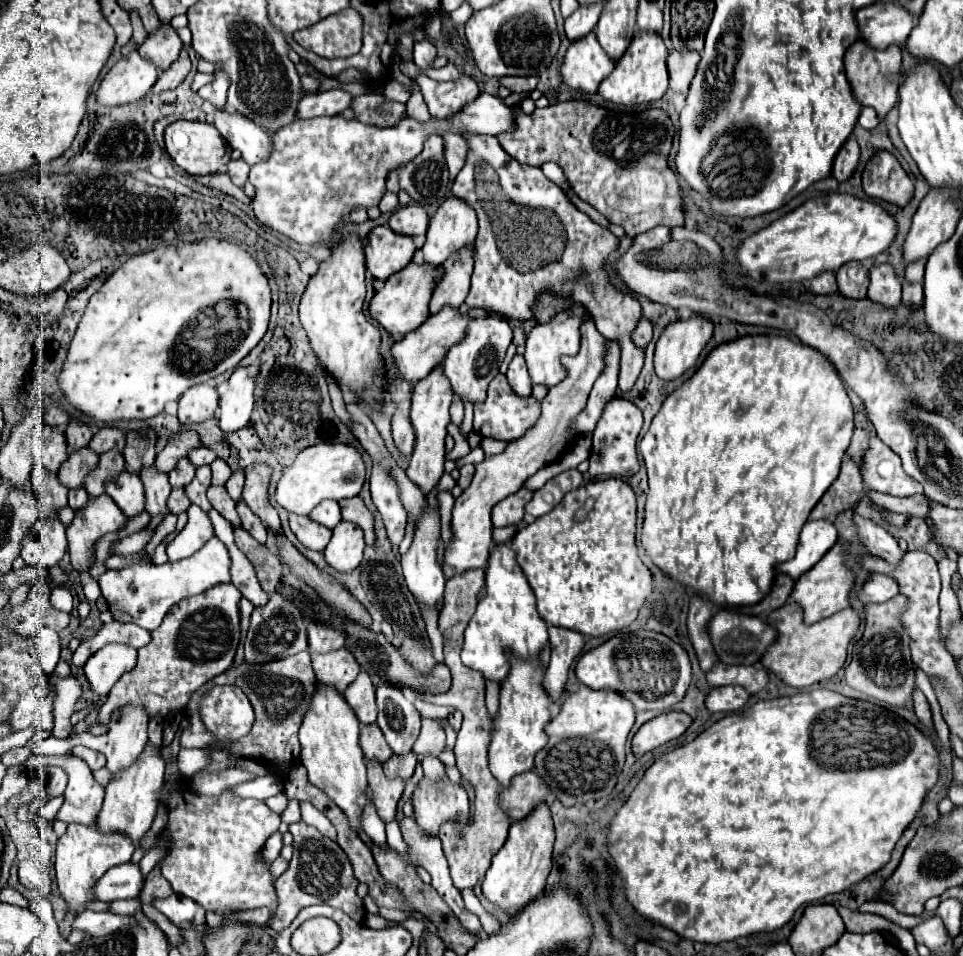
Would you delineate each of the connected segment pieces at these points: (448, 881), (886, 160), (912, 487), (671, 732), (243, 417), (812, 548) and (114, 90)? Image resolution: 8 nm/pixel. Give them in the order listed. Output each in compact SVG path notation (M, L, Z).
M407 816L399 822L399 826L401 826L401 832L403 832L405 842L409 844L409 854L411 854L411 858L413 858L419 866L423 866L423 868L431 874L431 878L433 878L431 886L433 886L433 888L439 892L439 896L447 902L447 906L449 906L453 914L457 916L457 920L461 920L461 926L463 926L467 932L473 932L475 936L485 938L487 934L483 932L479 918L477 918L475 914L471 914L471 912L465 908L460 890L457 890L457 888L453 886L451 876L449 876L449 866L447 866L445 854L443 854L443 850L441 850L441 842L439 842L439 838L435 838L435 836L427 836L425 832L421 832L421 830L419 830L419 826L415 824L415 820L413 820L413 818L407 818Z
M877 152L865 166L863 172L863 190L869 198L873 200L885 200L889 204L895 204L899 208L905 208L909 204L909 200L913 198L913 180L909 178L909 174L901 168L899 160L891 154L891 152Z
M879 438L871 440L861 472L871 490L897 498L923 494L923 486L903 470L899 456L893 454L889 446L885 446Z
M667 712L645 722L633 736L633 754L645 754L657 746L679 738L691 726L691 716L685 712Z
M257 364L237 368L229 378L229 388L219 398L219 428L229 434L249 426L253 412L253 388L259 374Z
M809 520L801 530L795 558L779 564L777 570L799 578L825 556L825 552L837 542L837 536L837 528L831 520Z
M131 52L105 74L99 90L95 92L95 98L105 108L125 106L145 98L155 82L157 68L143 60L139 52Z

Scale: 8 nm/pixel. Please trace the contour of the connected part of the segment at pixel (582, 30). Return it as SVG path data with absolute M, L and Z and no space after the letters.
M595 4L595 6L581 6L577 12L573 12L567 20L565 20L565 34L571 42L575 40L581 40L585 38L589 32L593 32L595 26L591 24L597 24L597 18L599 18L599 12L601 12L601 4Z

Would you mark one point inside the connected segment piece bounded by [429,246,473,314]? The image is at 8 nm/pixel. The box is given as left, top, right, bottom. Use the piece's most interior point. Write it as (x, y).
(453, 288)

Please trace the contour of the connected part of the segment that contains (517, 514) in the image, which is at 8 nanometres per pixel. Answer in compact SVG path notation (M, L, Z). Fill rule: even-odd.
M521 488L515 494L509 494L505 500L501 500L493 508L493 526L495 528L505 528L505 526L519 526L525 514L525 504L531 500L533 492Z

